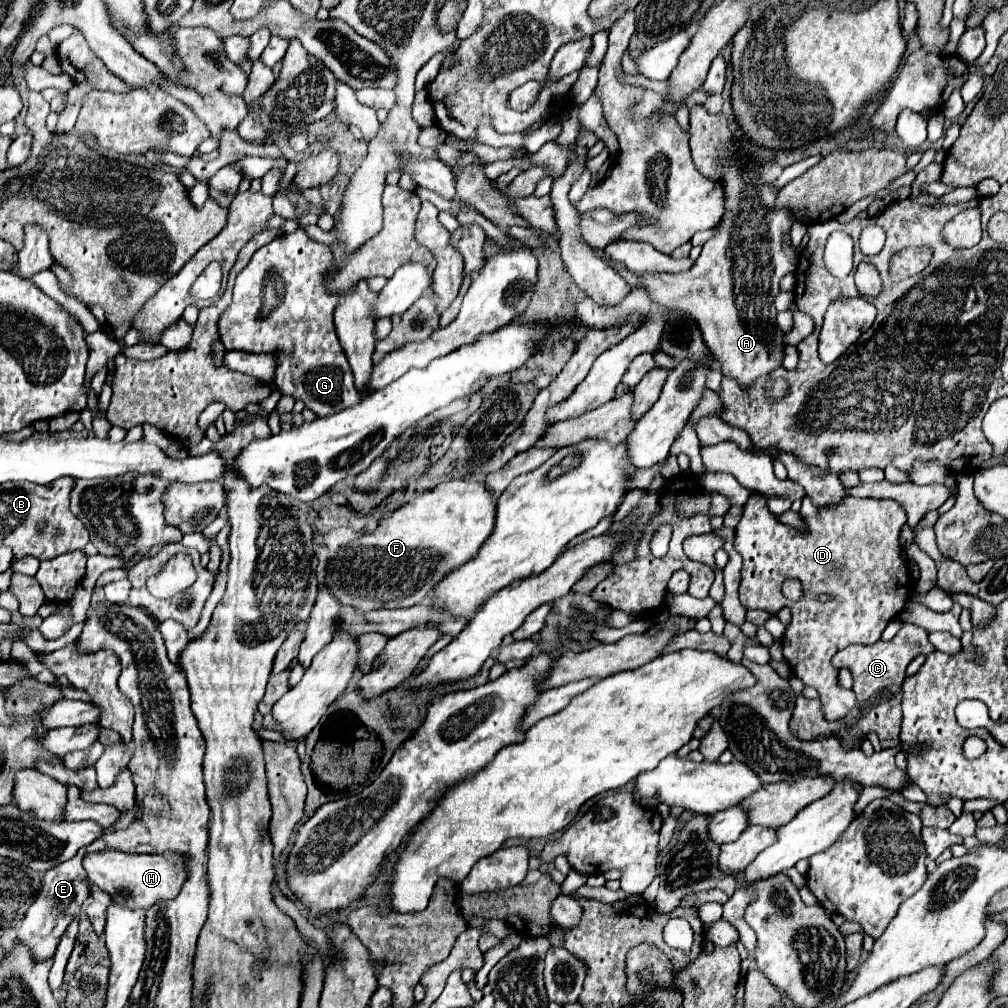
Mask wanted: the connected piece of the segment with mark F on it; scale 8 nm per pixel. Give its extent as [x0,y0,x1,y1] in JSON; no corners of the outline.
[322,480,496,612]

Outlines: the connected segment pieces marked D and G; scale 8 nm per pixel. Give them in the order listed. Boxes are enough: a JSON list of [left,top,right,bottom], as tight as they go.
[[734,496,914,720],[218,228,360,416]]

